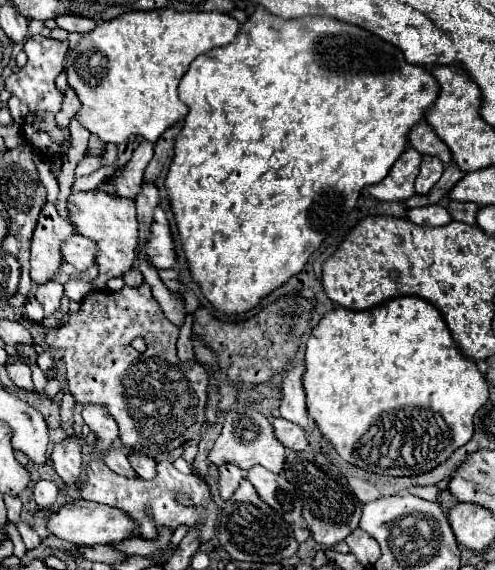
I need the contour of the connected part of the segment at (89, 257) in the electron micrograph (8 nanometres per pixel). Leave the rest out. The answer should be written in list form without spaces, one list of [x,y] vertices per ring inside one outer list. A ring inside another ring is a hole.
[[[75,234],[73,238],[69,238],[63,244],[61,252],[63,252],[65,262],[73,264],[79,272],[83,272],[83,270],[87,270],[89,266],[95,264],[95,252],[99,252],[99,250],[97,250],[95,242],[83,238],[81,234]]]

